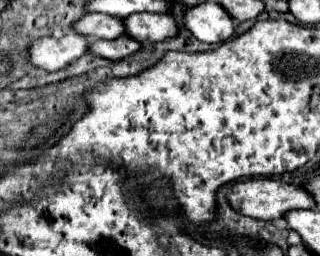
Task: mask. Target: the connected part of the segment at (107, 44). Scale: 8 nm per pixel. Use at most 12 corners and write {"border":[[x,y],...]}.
{"border":[[120,35],[112,41],[92,41],[90,51],[120,61],[142,47]]}

